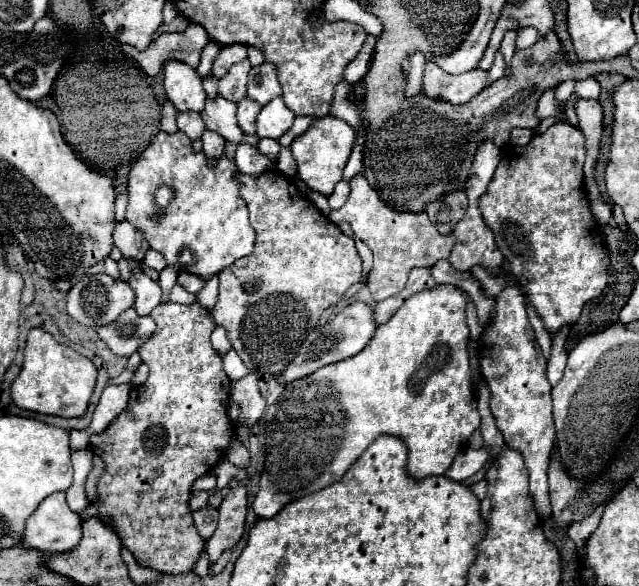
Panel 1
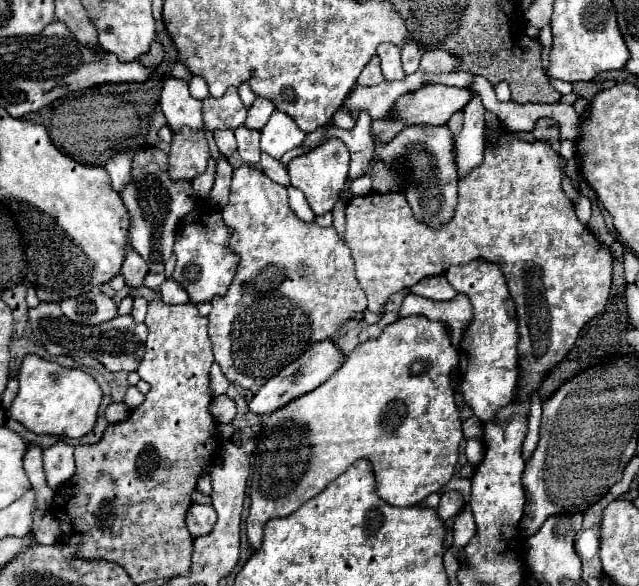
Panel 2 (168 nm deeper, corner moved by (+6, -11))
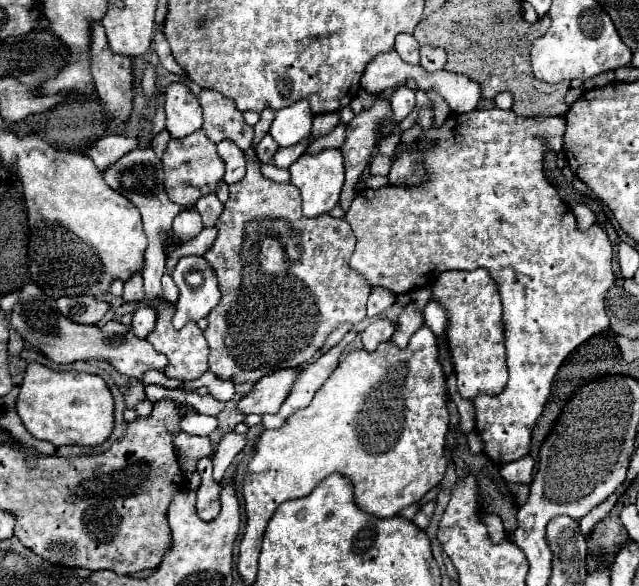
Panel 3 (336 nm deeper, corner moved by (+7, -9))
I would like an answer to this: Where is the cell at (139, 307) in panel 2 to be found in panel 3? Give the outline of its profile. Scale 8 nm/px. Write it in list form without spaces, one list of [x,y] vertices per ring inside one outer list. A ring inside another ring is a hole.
[[[142,306],[134,312],[134,320],[132,320],[132,330],[138,338],[146,338],[156,324],[156,312],[150,310],[150,306]]]

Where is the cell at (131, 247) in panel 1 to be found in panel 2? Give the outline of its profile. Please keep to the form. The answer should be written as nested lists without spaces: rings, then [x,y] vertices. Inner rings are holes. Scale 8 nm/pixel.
[[[127,246],[125,248],[125,260],[123,260],[123,266],[121,266],[121,274],[125,276],[125,282],[133,288],[139,288],[143,286],[143,278],[147,274],[147,262],[135,252],[135,248]]]

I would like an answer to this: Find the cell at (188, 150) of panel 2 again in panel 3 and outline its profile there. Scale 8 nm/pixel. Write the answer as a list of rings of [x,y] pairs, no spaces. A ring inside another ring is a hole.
[[[196,130],[194,134],[182,140],[172,138],[162,156],[162,166],[164,166],[164,188],[168,198],[186,210],[194,208],[202,196],[214,194],[224,178],[224,162],[216,152],[216,144],[206,138],[204,130]]]

